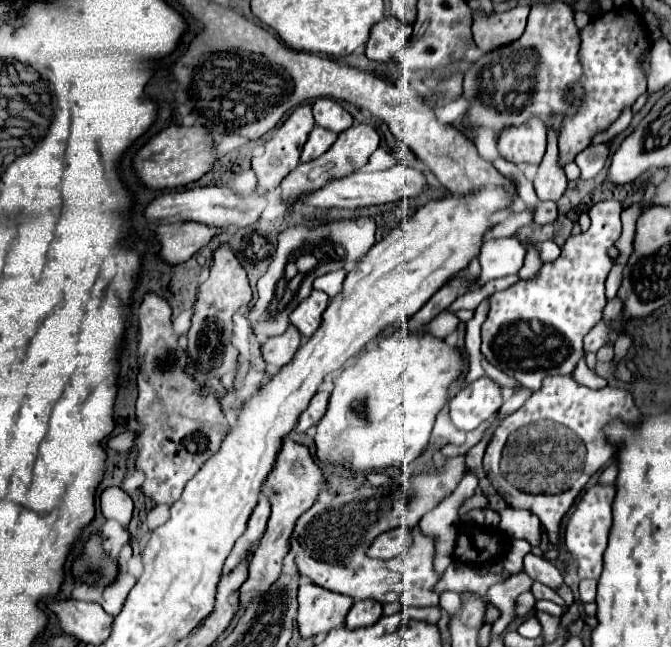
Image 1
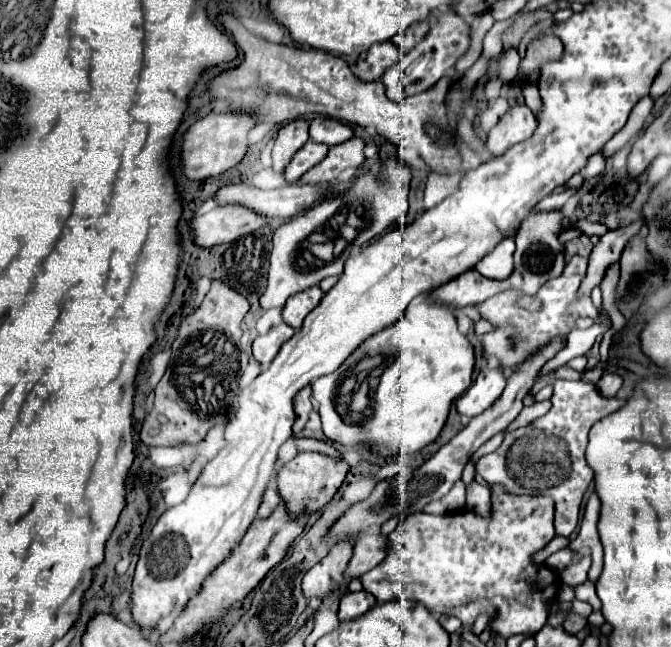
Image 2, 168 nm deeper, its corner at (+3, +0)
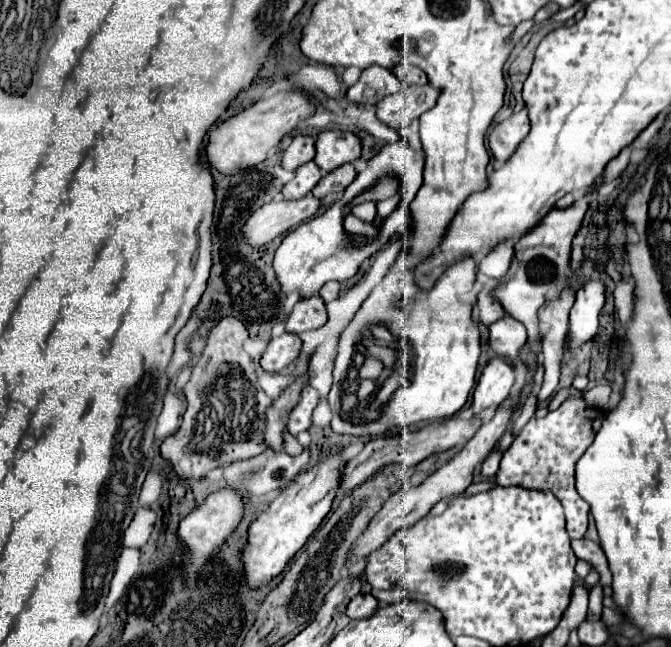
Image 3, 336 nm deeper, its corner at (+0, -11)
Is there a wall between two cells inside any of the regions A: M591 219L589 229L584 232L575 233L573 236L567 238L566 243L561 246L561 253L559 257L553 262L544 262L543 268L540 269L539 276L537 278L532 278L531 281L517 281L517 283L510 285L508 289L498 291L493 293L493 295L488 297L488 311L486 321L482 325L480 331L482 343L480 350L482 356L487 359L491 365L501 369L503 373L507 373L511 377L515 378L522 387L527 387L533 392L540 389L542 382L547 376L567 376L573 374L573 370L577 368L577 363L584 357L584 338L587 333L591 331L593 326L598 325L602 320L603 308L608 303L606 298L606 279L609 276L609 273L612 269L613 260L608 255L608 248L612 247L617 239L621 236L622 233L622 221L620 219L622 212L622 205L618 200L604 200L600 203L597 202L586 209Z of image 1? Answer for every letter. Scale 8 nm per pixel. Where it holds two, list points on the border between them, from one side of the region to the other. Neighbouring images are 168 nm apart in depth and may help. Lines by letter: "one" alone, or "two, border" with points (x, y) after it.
A: one

